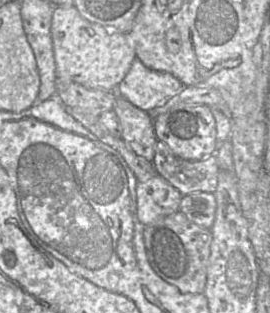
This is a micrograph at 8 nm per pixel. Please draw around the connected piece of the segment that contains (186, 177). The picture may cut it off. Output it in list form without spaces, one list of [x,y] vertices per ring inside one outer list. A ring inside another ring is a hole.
[[[157,141],[152,163],[157,174],[168,181],[183,196],[194,192],[214,193],[218,186],[220,169],[214,155],[202,160],[184,160],[173,154],[165,143]]]

